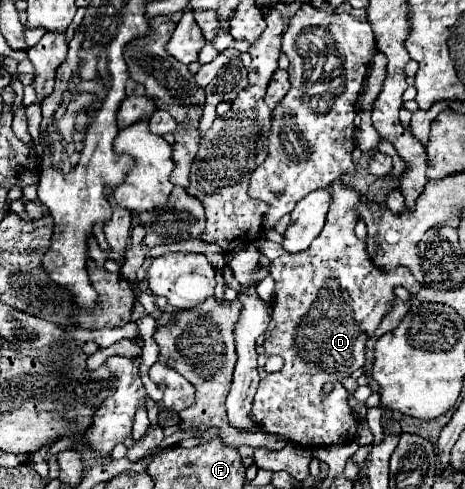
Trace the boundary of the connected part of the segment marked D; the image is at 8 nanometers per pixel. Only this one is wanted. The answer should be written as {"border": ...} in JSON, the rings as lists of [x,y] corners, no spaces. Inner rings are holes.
{"border":[[[335,179],[335,181],[329,185],[329,191],[331,191],[331,207],[329,207],[329,213],[327,213],[327,219],[325,219],[325,227],[323,227],[323,231],[319,233],[319,237],[311,243],[311,247],[309,247],[307,251],[299,253],[299,255],[289,255],[289,253],[285,253],[285,255],[273,259],[271,265],[269,265],[271,277],[273,277],[273,281],[275,281],[275,299],[273,299],[271,323],[269,323],[269,327],[267,327],[267,331],[265,331],[265,343],[263,343],[265,353],[259,355],[259,367],[257,367],[257,371],[259,371],[261,381],[259,381],[259,387],[257,387],[257,393],[255,393],[255,399],[253,399],[253,409],[251,409],[253,421],[255,421],[265,433],[281,435],[281,437],[285,437],[287,441],[293,441],[293,443],[297,443],[297,445],[311,447],[311,449],[321,447],[321,445],[347,443],[347,441],[351,441],[351,439],[355,437],[357,421],[355,421],[355,417],[353,417],[353,413],[351,413],[351,409],[349,409],[349,405],[347,405],[347,395],[349,395],[349,393],[347,393],[347,391],[343,389],[343,385],[337,383],[337,381],[341,381],[343,377],[351,375],[355,369],[361,369],[361,367],[363,367],[363,363],[365,363],[365,343],[367,343],[369,335],[373,335],[373,331],[375,331],[375,327],[381,323],[381,319],[387,315],[389,303],[391,303],[391,299],[395,299],[393,289],[395,289],[397,285],[403,285],[409,293],[415,293],[415,295],[417,295],[419,289],[421,289],[421,285],[415,281],[415,277],[411,275],[411,271],[409,271],[407,267],[397,267],[397,269],[393,269],[393,271],[389,271],[389,273],[385,273],[385,271],[381,271],[379,267],[375,267],[373,261],[371,261],[371,257],[367,255],[365,241],[359,241],[359,239],[355,237],[355,233],[353,233],[353,229],[355,229],[355,205],[361,203],[361,193],[359,193],[357,189],[353,189],[353,187],[349,187],[349,185],[343,185],[341,179]],[[271,355],[281,355],[281,357],[285,359],[285,365],[283,365],[283,369],[281,369],[279,373],[267,373],[267,371],[263,369],[263,367],[265,367],[265,361],[267,361]],[[331,381],[335,381],[335,387],[333,387],[329,393],[325,393],[325,391],[323,391],[323,385],[325,385],[325,383],[331,383]]]}

